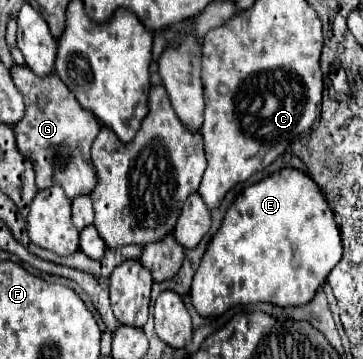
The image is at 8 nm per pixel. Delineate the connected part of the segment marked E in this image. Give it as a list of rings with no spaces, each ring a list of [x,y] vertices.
[[[283,168],[283,170],[279,170],[279,172],[271,174],[271,176],[267,176],[265,180],[261,180],[261,182],[257,182],[257,184],[245,188],[243,194],[239,194],[237,200],[227,208],[227,214],[225,214],[225,218],[223,218],[223,224],[219,226],[217,234],[215,234],[213,240],[209,242],[207,252],[205,252],[205,256],[203,256],[203,260],[201,260],[201,264],[199,264],[197,272],[195,272],[195,276],[193,276],[193,284],[191,284],[191,292],[189,292],[189,294],[191,294],[191,302],[193,302],[195,310],[197,310],[201,316],[219,316],[219,314],[227,312],[229,308],[233,308],[233,306],[237,306],[237,304],[257,304],[257,302],[269,302],[269,304],[281,306],[281,308],[305,306],[305,304],[309,304],[309,300],[313,300],[317,288],[325,284],[325,280],[327,280],[331,268],[341,260],[341,252],[343,252],[343,248],[341,248],[339,226],[337,226],[337,222],[335,222],[335,216],[333,216],[333,212],[331,212],[331,208],[329,208],[329,204],[327,204],[327,200],[325,200],[325,196],[323,196],[323,192],[319,190],[319,186],[317,186],[307,174],[303,174],[303,172],[295,170],[295,168]]]

